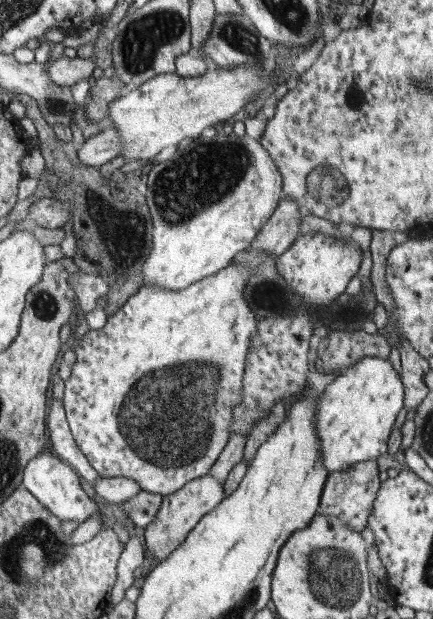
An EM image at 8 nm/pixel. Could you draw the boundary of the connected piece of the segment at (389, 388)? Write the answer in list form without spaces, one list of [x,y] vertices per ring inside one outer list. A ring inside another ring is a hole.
[[[364,358],[360,362],[355,363],[352,367],[348,367],[340,377],[337,377],[331,385],[323,390],[323,393],[319,396],[320,402],[316,403],[316,421],[317,431],[320,432],[321,437],[321,451],[324,452],[325,464],[324,467],[328,469],[329,473],[348,471],[352,466],[356,466],[356,463],[376,460],[381,454],[387,452],[387,442],[389,442],[389,436],[391,436],[392,427],[396,421],[397,415],[403,408],[403,385],[400,376],[395,373],[389,359],[378,358]]]

